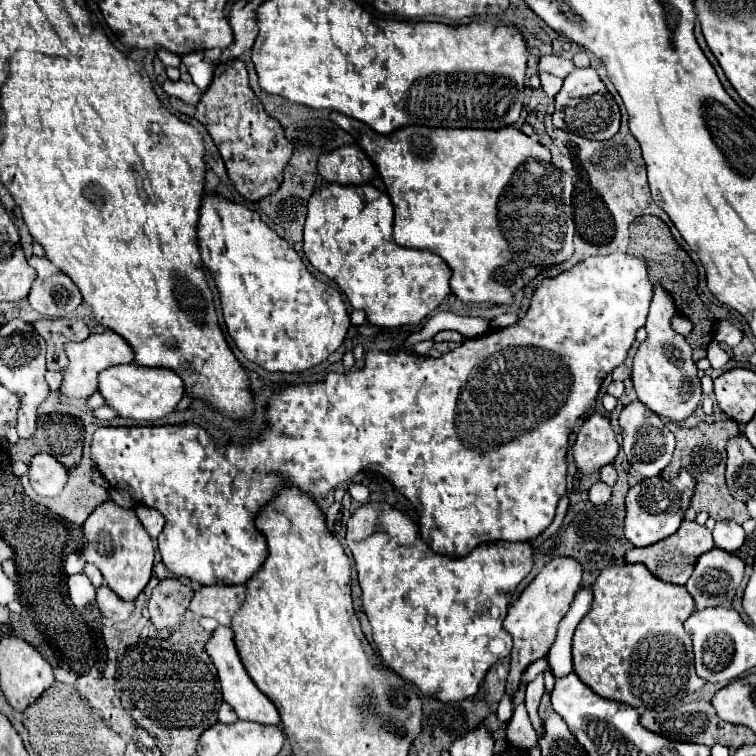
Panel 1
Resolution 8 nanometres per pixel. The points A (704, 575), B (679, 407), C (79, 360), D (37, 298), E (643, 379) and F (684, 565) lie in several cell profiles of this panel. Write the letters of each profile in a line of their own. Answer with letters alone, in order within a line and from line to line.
A
B E
C
D
F

